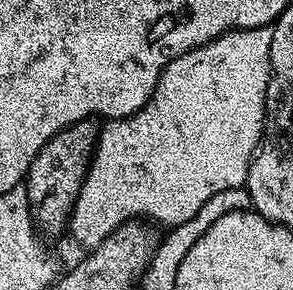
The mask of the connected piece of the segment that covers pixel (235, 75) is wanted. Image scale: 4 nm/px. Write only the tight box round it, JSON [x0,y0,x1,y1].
[67,28,272,250]

